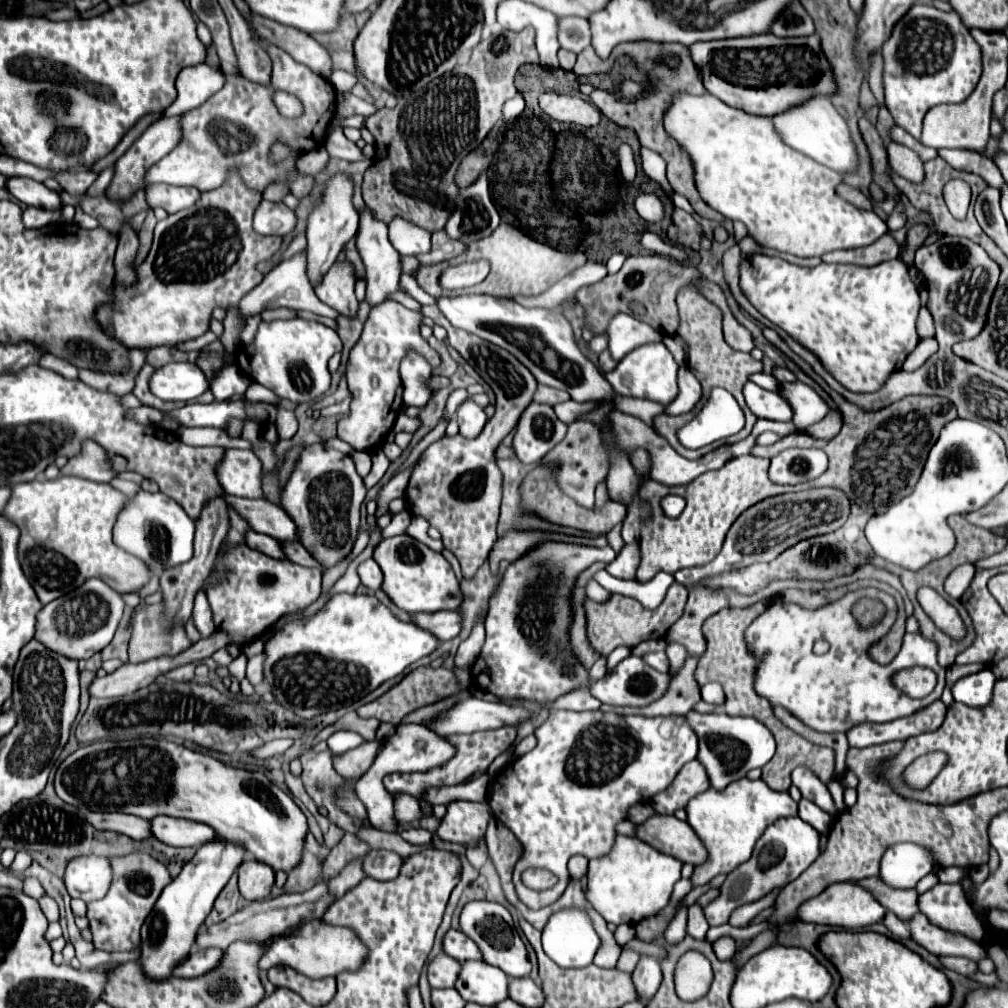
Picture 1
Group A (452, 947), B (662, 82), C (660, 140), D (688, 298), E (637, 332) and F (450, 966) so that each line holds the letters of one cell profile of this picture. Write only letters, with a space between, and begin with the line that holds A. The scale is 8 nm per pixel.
A
B C
D
E
F

